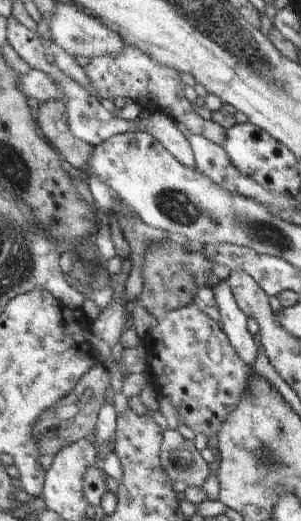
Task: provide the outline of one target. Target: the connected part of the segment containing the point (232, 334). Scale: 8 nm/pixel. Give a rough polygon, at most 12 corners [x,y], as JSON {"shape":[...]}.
{"shape":[[225,280],[210,286],[221,330],[248,367],[256,345]]}

